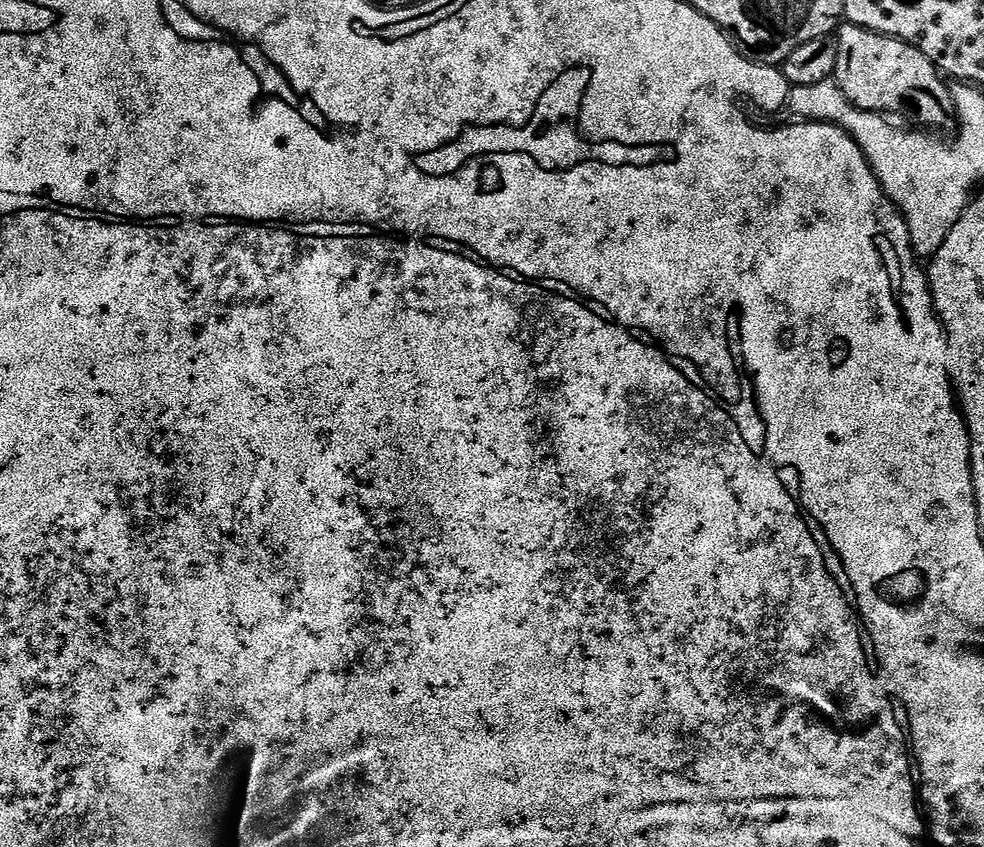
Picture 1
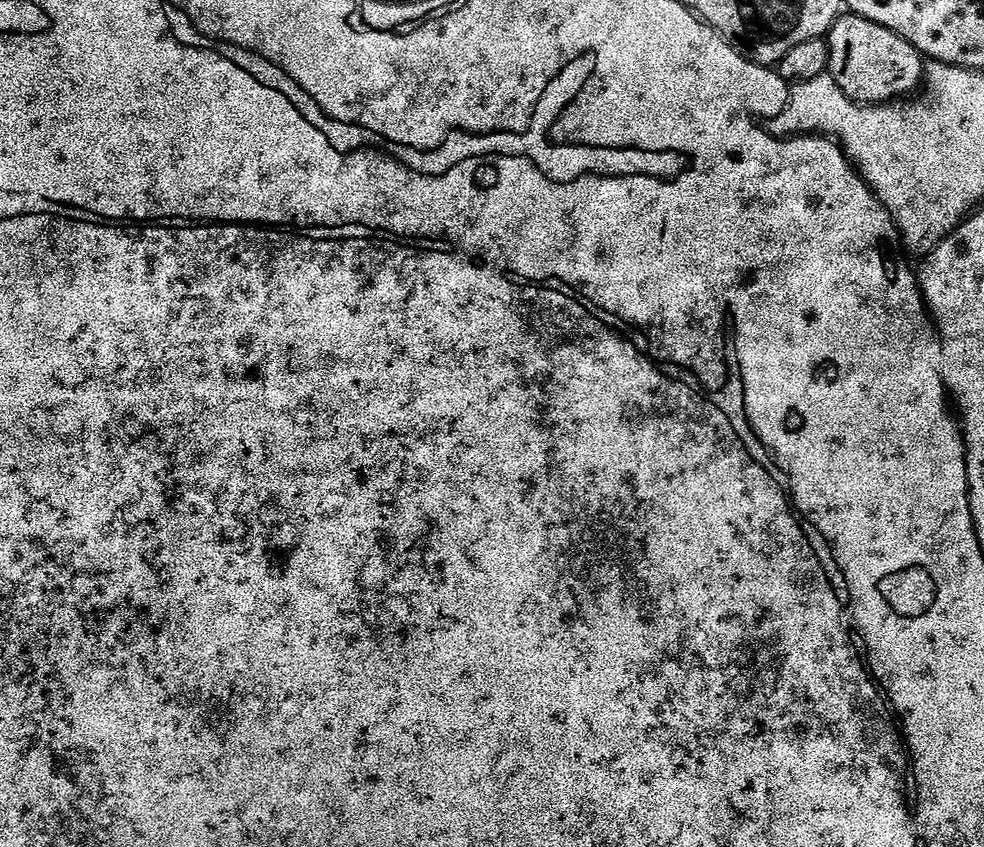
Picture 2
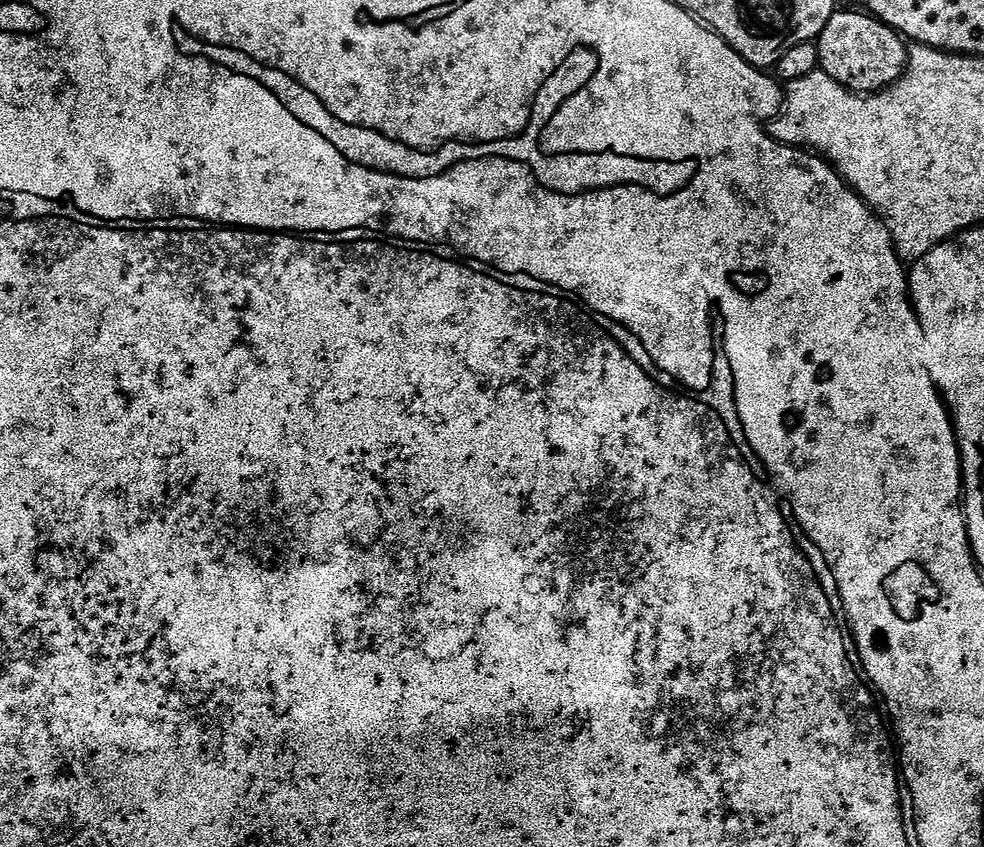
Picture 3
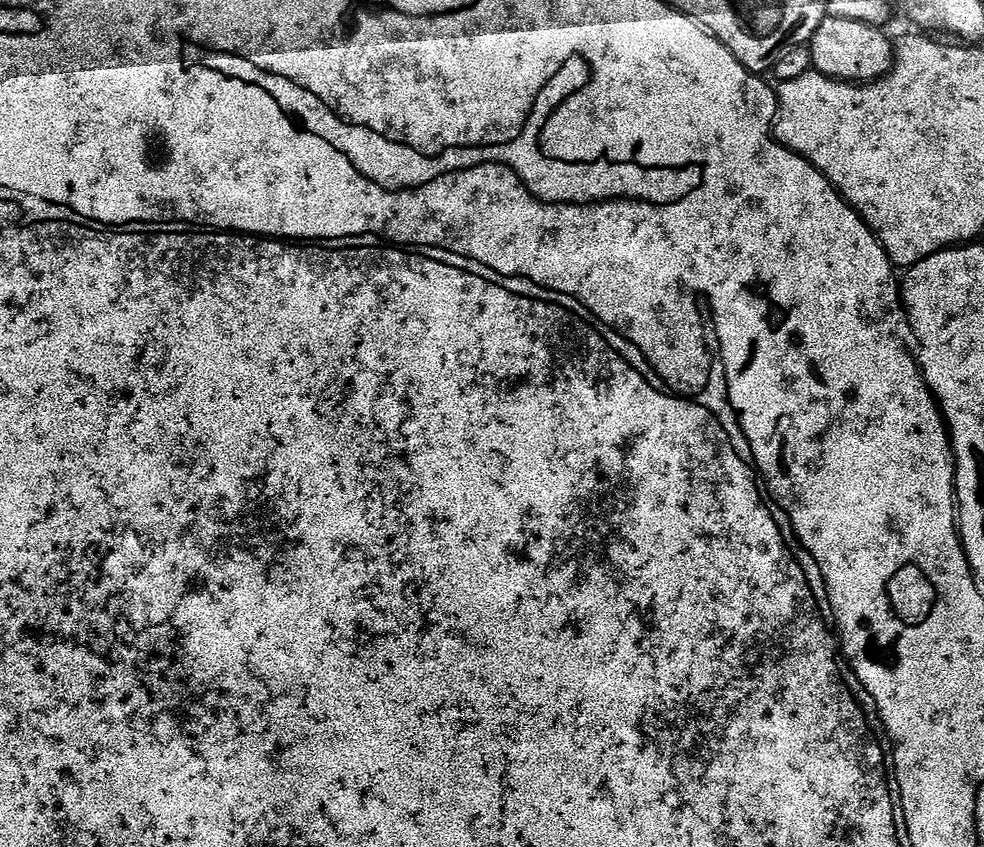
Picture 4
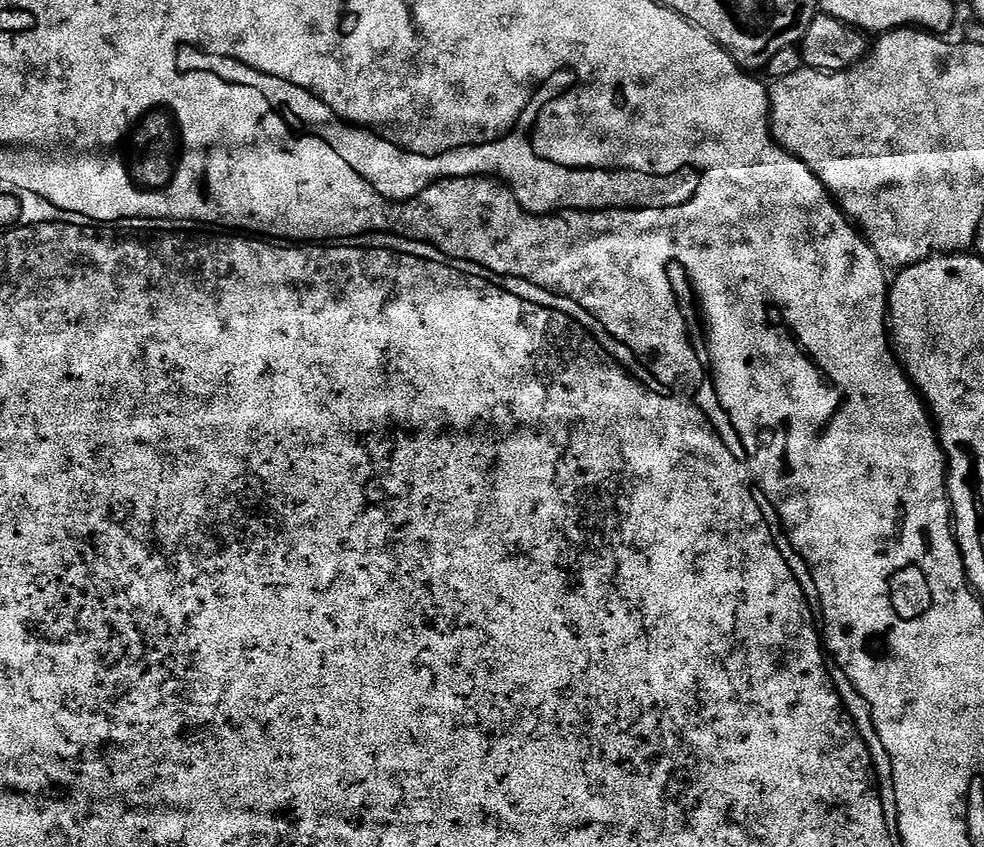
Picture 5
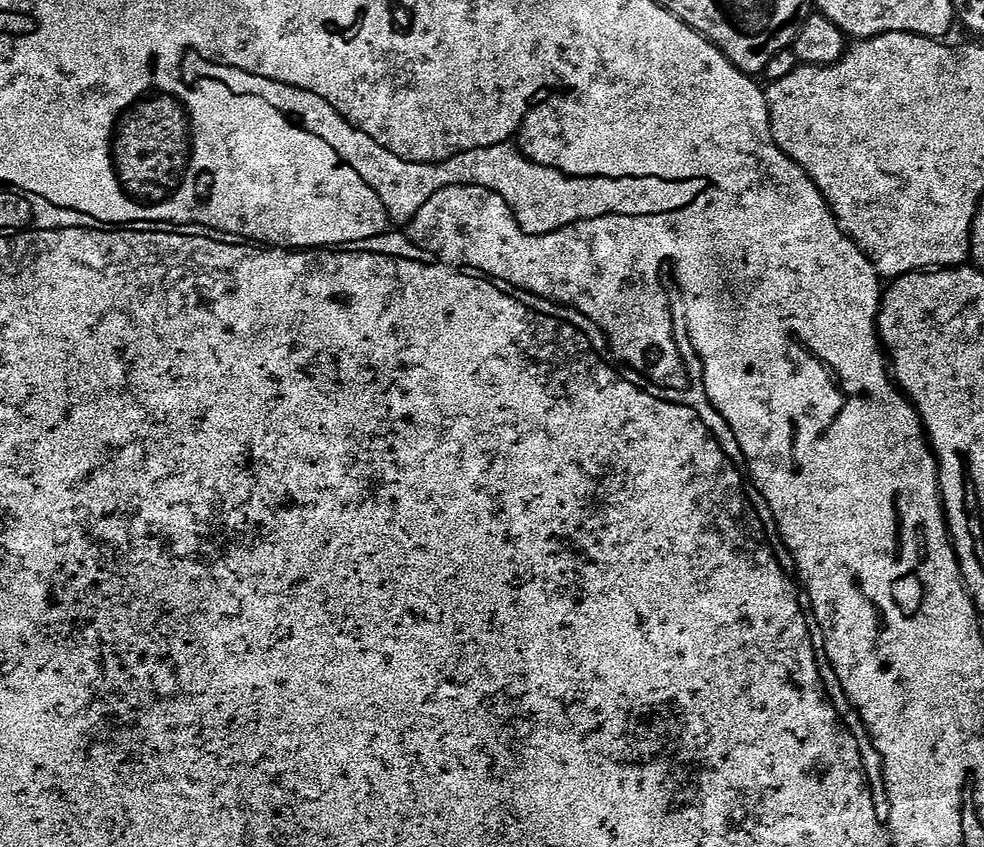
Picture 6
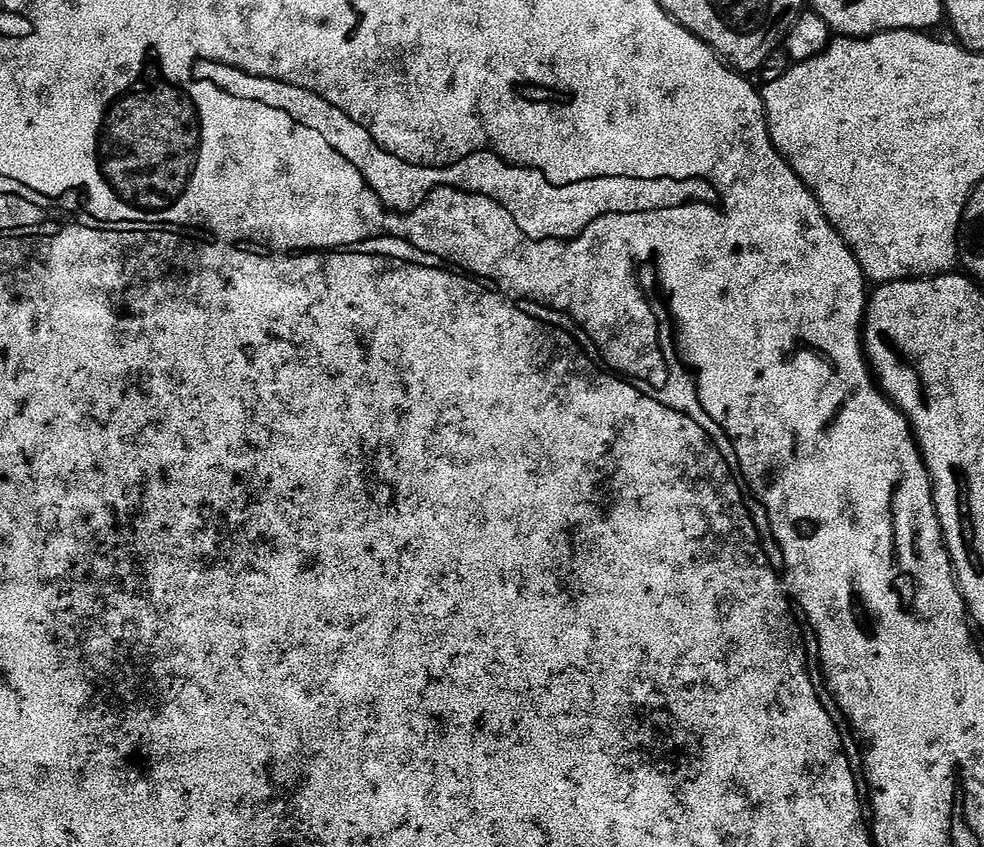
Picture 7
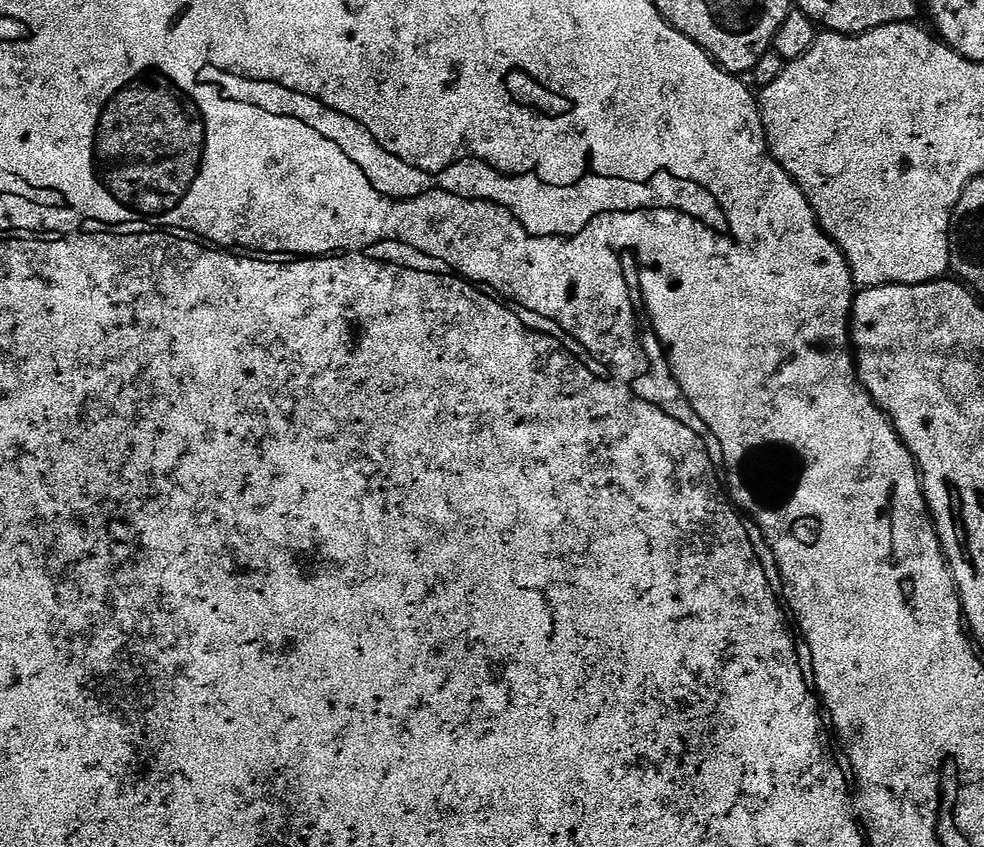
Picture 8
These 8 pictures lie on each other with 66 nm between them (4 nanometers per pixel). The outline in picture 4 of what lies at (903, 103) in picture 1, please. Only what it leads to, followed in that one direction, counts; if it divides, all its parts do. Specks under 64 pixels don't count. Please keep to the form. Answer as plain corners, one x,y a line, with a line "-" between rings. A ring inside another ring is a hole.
825,16
810,41
813,69
823,76
845,80
848,84
880,80
892,71
894,63
894,40
884,31
883,27
874,24
854,22
854,18

